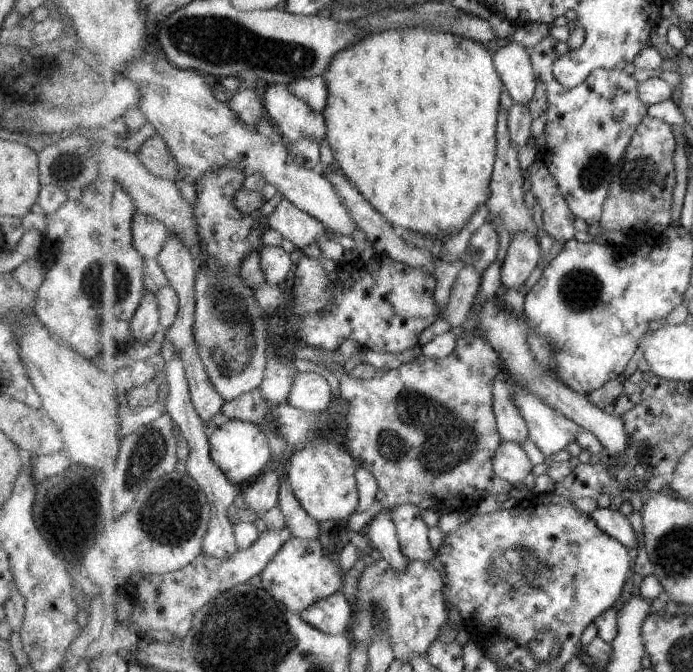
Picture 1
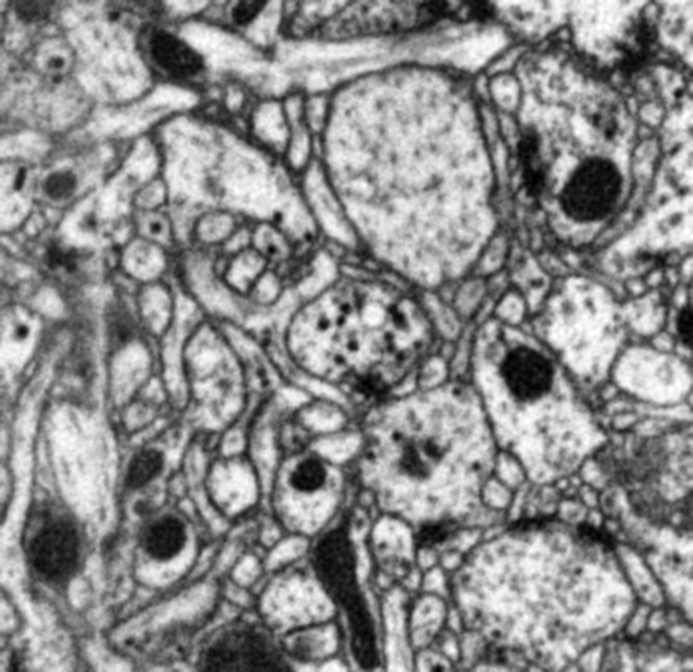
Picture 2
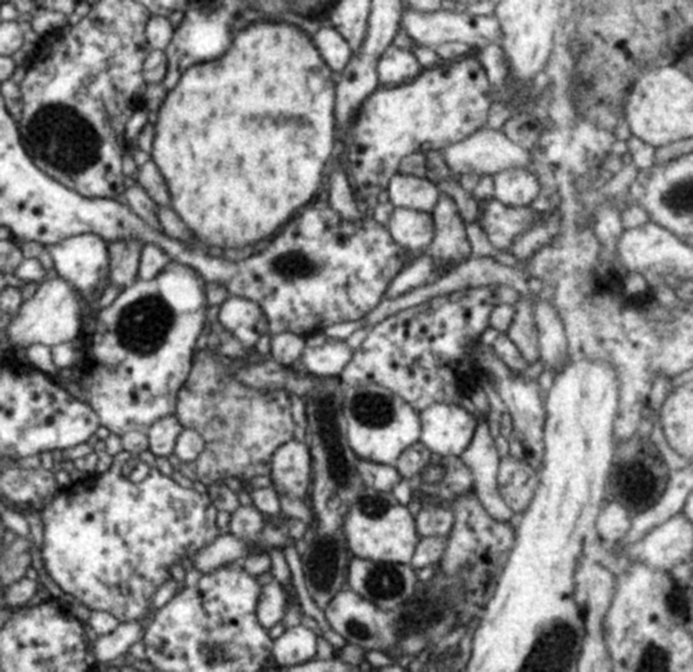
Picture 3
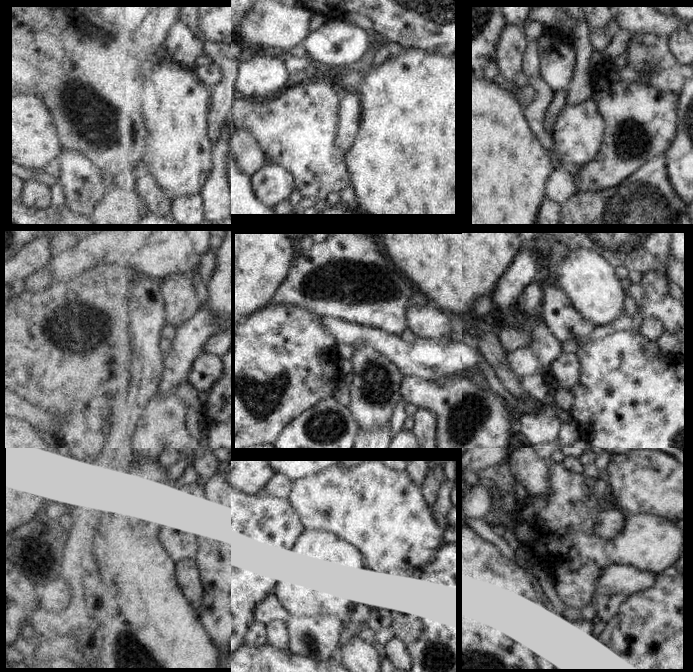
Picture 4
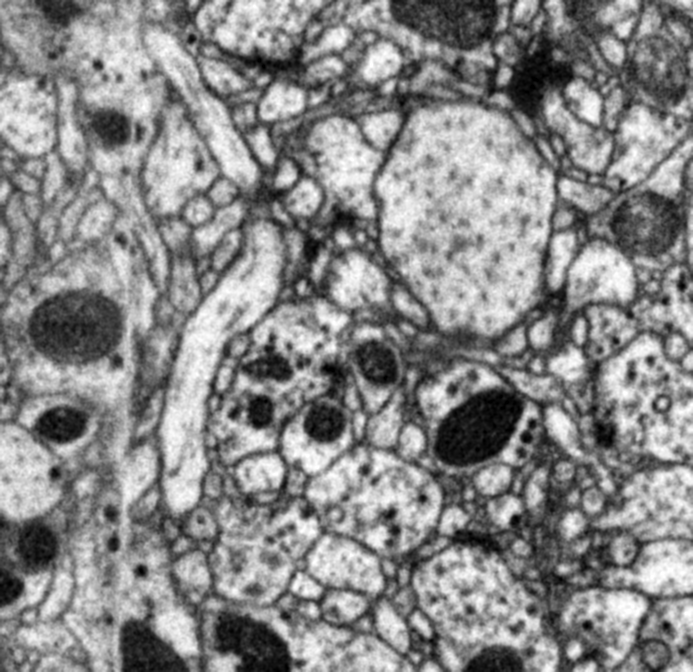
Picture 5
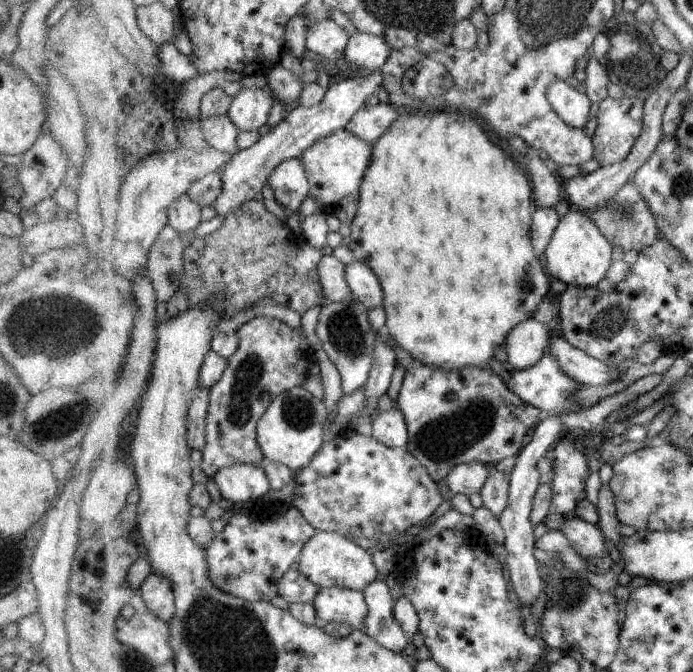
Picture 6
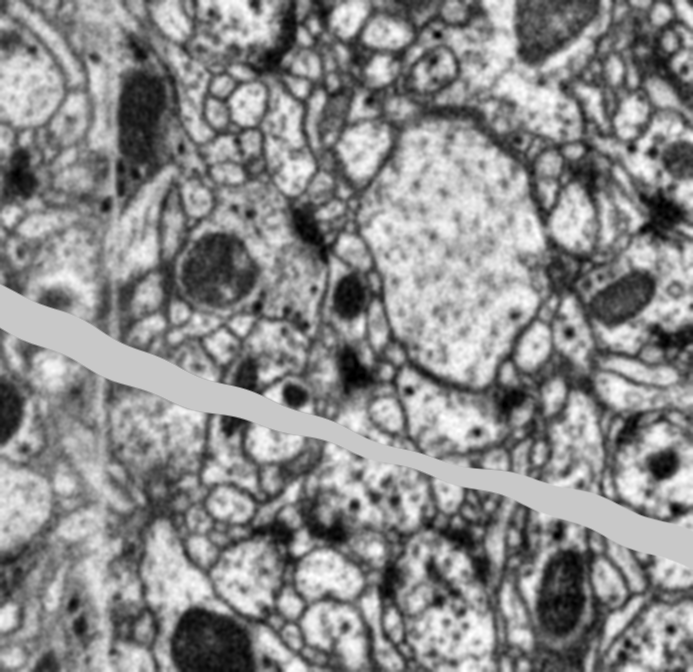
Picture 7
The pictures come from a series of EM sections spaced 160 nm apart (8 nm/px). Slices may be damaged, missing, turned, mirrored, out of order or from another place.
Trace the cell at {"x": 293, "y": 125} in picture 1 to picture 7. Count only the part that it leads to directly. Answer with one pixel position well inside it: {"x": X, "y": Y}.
{"x": 248, "y": 105}

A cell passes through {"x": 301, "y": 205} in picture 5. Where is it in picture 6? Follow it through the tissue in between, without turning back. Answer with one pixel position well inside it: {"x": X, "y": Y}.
{"x": 291, "y": 183}

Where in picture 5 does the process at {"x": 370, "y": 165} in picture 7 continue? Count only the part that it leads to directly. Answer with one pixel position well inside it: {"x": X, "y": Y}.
{"x": 335, "y": 151}

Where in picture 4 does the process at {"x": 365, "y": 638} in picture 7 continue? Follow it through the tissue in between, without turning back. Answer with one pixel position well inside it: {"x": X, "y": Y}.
{"x": 320, "y": 637}

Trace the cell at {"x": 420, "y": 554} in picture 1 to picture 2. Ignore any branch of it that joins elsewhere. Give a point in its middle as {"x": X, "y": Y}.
{"x": 395, "y": 546}

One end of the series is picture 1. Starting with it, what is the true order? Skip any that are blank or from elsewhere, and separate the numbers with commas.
1, 2, 3, 4, 5, 6, 7

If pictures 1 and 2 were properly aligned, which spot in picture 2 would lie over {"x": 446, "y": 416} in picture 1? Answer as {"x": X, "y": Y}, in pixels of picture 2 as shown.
{"x": 436, "y": 444}

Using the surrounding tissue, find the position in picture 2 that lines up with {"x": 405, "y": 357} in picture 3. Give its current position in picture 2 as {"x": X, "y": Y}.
{"x": 270, "y": 419}

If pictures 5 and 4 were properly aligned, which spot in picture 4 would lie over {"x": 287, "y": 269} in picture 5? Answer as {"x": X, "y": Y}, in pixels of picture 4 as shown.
{"x": 275, "y": 270}

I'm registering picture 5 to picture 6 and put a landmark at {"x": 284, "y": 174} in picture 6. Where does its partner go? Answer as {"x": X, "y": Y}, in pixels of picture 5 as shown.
{"x": 307, "y": 172}

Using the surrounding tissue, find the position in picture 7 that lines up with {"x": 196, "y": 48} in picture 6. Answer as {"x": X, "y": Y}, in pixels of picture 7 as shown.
{"x": 198, "y": 42}

